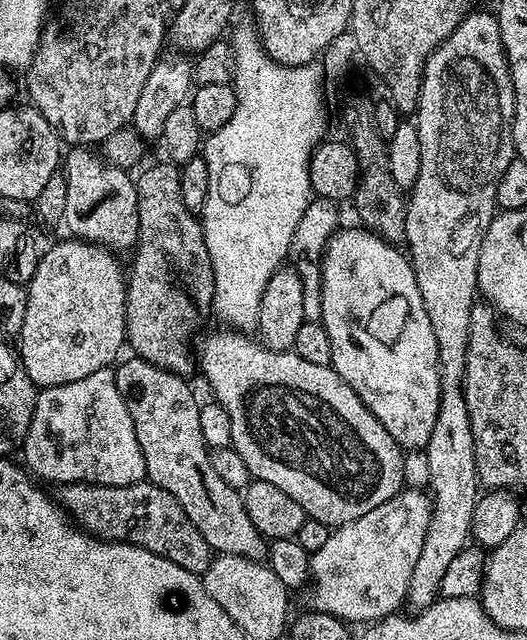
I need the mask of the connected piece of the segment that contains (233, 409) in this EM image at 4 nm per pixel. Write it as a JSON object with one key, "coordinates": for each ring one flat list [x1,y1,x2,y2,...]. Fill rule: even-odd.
{"coordinates":[[239,330,223,331,210,333,200,348,198,344,198,368,204,371,216,395,215,403,221,404,230,416,232,447,242,454,242,462,246,462,255,479,278,486,302,506,307,519,329,526,354,522,354,518,370,514,374,506,382,506,382,502,401,491,404,452,331,366,314,366,314,362,305,362,291,350,275,352]]}

